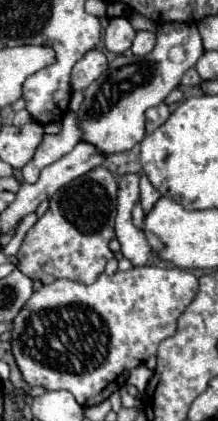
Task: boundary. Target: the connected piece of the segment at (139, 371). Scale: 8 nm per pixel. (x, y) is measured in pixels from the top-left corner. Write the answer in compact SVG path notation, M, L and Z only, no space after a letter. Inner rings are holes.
M139 365L135 371L131 371L131 375L129 375L127 383L129 383L129 385L135 385L135 387L139 389L137 401L141 401L141 395L143 395L143 391L145 391L145 387L147 387L147 381L151 379L151 375L153 375L153 371L149 371L145 365Z

